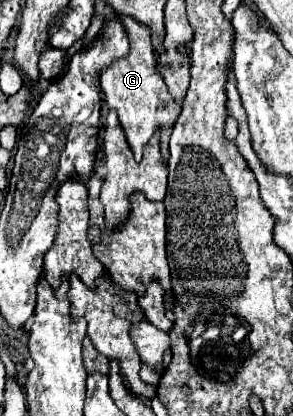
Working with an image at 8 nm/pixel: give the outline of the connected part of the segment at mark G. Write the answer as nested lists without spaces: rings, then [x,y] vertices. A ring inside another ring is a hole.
[[[121,16],[121,22],[127,28],[129,34],[129,42],[131,42],[131,50],[129,56],[123,60],[113,62],[111,66],[107,66],[101,72],[101,92],[105,96],[105,102],[111,110],[117,112],[119,122],[123,126],[123,132],[127,136],[127,142],[133,150],[133,156],[137,160],[141,160],[143,148],[149,142],[149,138],[159,132],[161,134],[161,156],[163,160],[169,158],[169,136],[171,136],[171,128],[181,112],[181,104],[175,102],[171,98],[171,94],[167,92],[167,86],[163,84],[161,76],[157,74],[157,64],[155,64],[155,56],[153,56],[153,44],[151,44],[151,32],[147,26],[135,22],[129,16]]]

